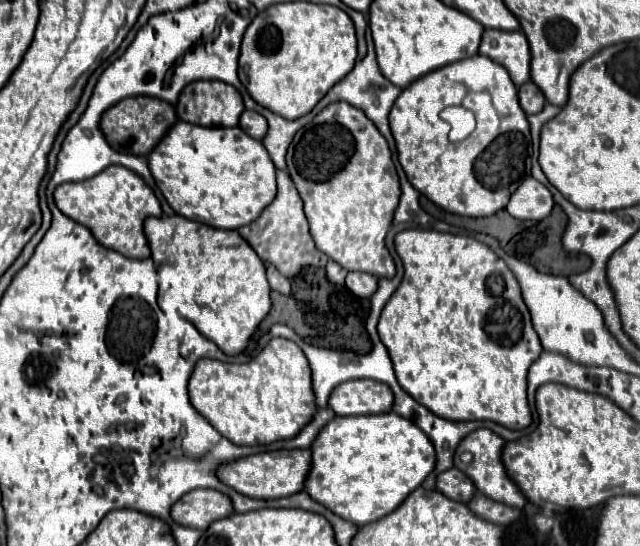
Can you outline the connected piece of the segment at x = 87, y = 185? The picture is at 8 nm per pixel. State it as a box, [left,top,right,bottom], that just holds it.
[55,166,163,258]

